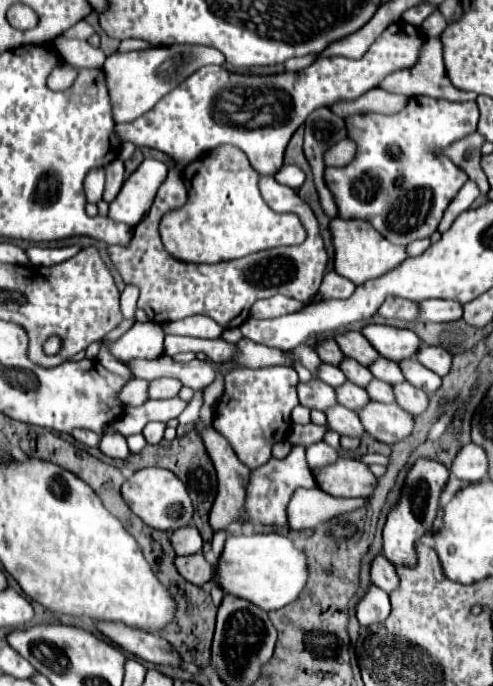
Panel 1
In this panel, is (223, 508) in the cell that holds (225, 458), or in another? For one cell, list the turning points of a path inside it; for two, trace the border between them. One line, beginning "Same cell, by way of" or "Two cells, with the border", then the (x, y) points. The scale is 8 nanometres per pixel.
Same cell, by way of (223, 484)

